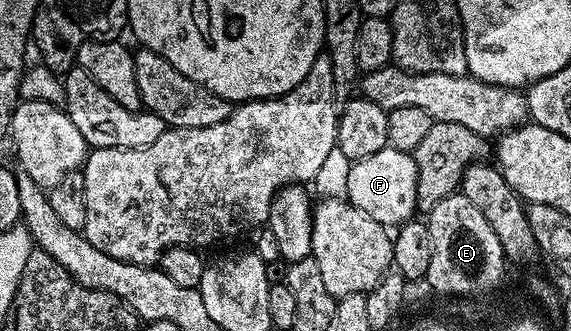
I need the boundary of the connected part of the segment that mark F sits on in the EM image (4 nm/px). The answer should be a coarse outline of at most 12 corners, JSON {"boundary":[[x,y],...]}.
{"boundary":[[413,154],[351,162],[346,199],[385,227],[417,212]]}

